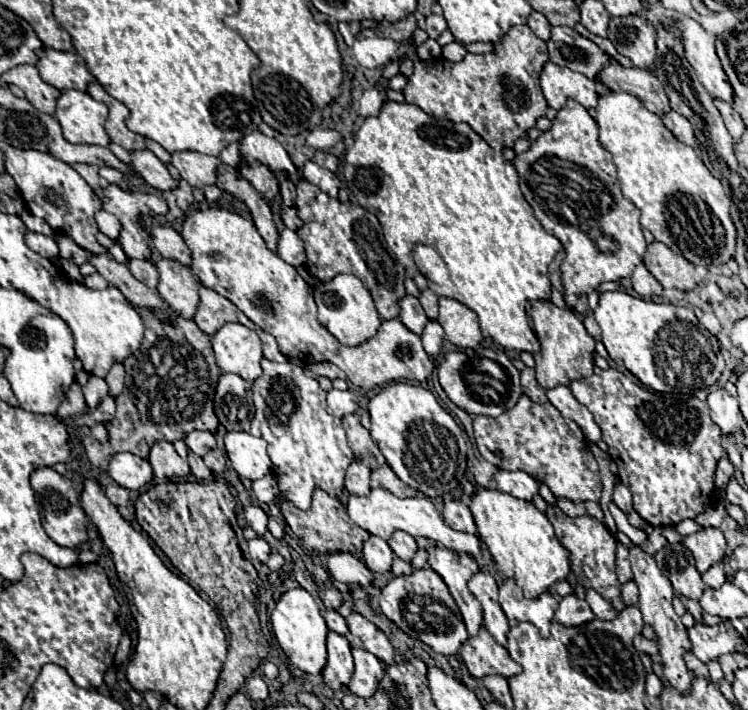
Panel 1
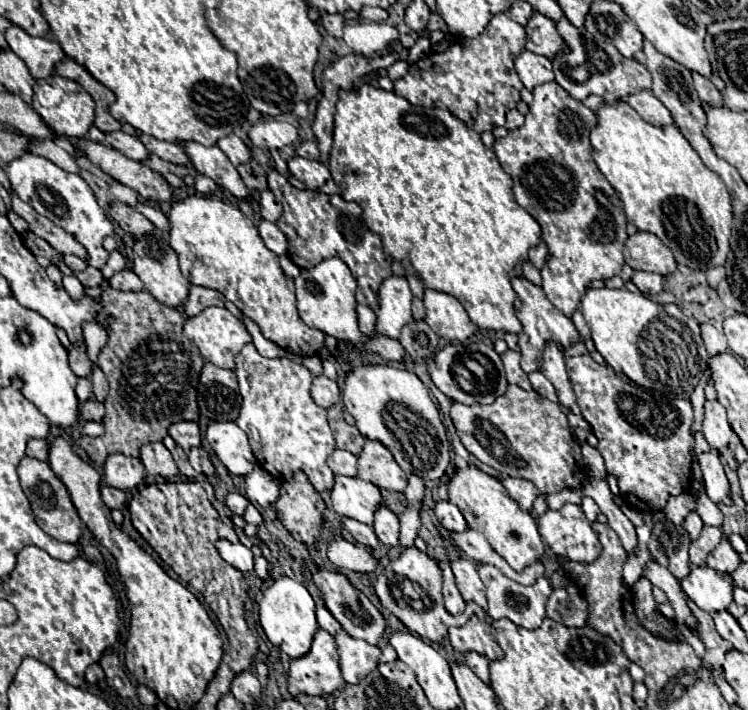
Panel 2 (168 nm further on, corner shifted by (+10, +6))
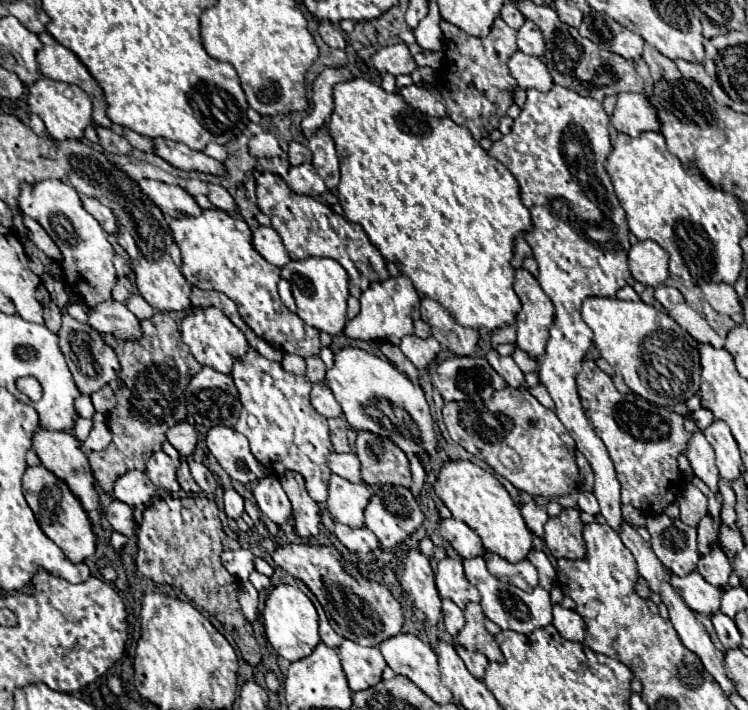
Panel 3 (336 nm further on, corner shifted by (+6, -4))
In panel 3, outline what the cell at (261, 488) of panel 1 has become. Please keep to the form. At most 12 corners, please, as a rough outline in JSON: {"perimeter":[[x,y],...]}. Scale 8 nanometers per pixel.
{"perimeter":[[276,476],[262,478],[252,494],[272,522],[284,524],[290,500]]}

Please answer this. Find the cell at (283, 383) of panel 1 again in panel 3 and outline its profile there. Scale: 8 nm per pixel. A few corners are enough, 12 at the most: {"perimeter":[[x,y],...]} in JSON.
{"perimeter":[[256,350],[232,368],[236,430],[272,474],[328,498],[332,452],[312,382]]}

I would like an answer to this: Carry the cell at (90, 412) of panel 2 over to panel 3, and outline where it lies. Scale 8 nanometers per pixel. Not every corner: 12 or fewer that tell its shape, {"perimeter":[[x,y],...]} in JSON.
{"perimeter":[[78,417],[74,426],[74,436],[86,440],[94,422]]}

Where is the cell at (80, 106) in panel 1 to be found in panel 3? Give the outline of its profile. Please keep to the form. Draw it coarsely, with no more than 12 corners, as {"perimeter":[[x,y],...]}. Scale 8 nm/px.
{"perimeter":[[42,76],[28,108],[54,140],[80,140],[92,124],[90,96]]}

